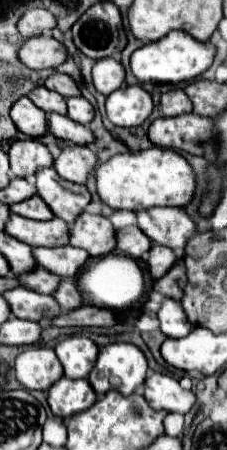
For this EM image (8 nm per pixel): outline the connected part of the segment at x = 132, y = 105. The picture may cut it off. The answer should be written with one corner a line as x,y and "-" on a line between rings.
127,85
107,97
107,119
117,127
137,127
153,111
151,95
139,85

